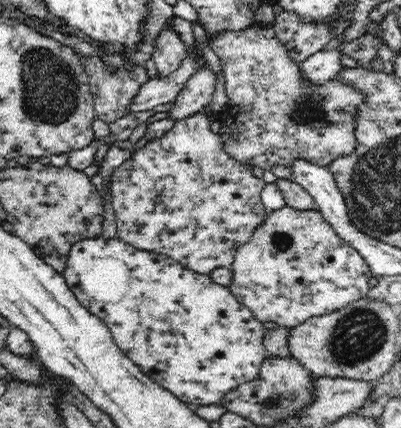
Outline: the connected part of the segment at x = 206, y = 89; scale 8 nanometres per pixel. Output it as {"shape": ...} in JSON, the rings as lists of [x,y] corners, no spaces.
{"shape":[[[208,66],[197,69],[197,72],[191,75],[191,78],[173,100],[168,111],[168,118],[177,122],[203,110],[213,100],[216,80],[217,77]]]}

